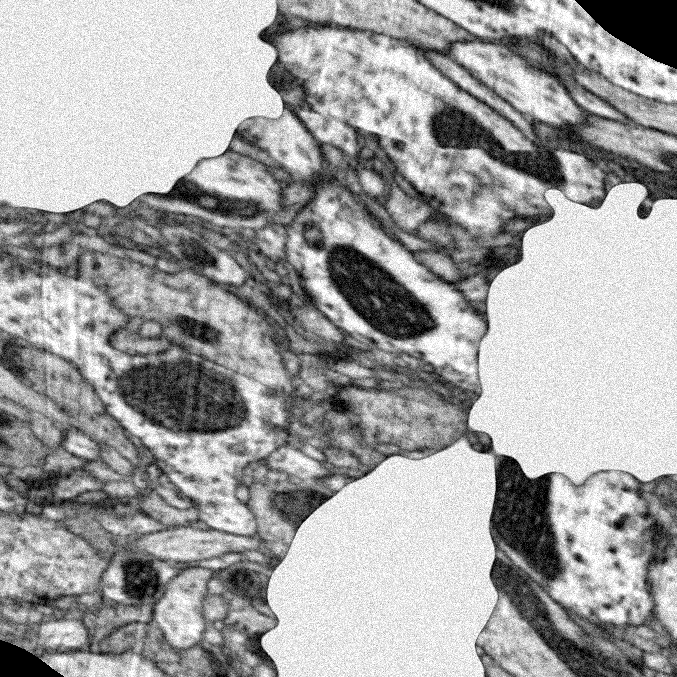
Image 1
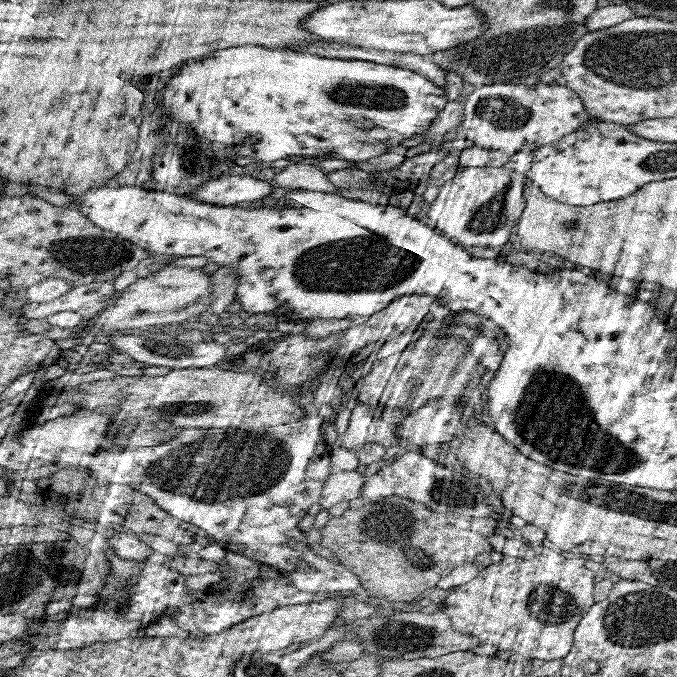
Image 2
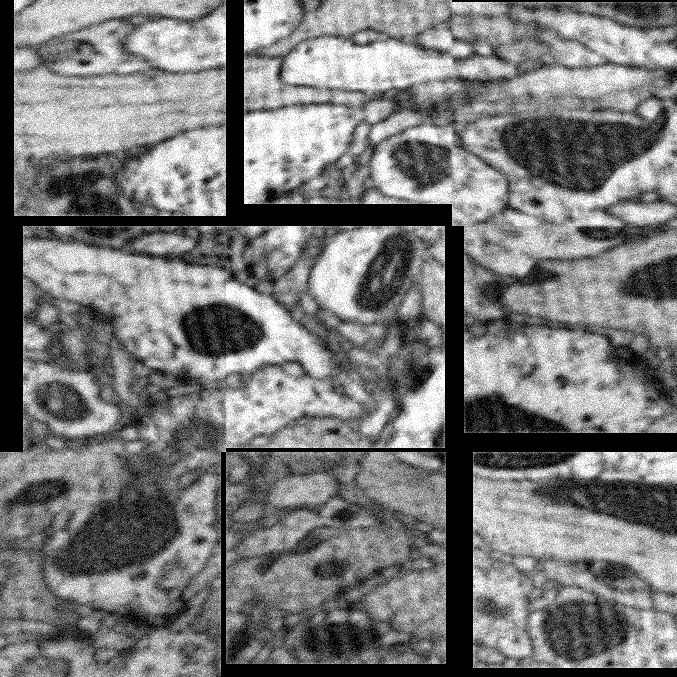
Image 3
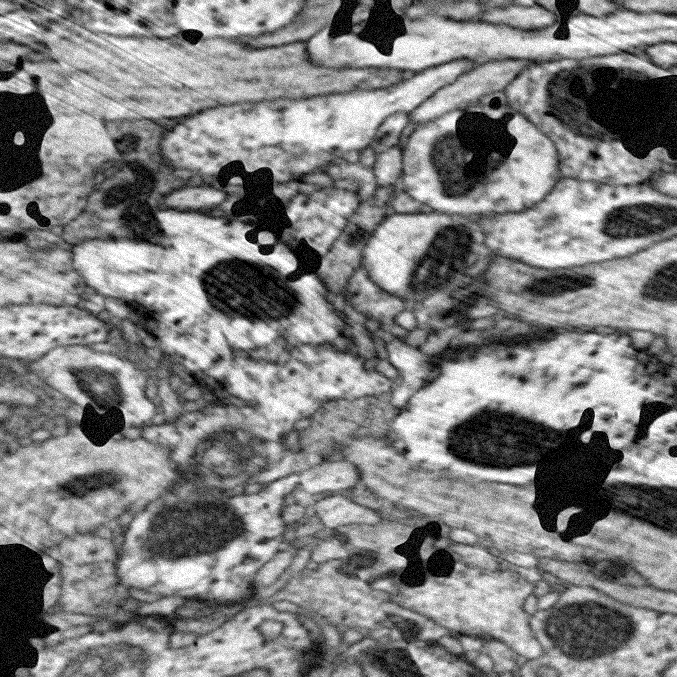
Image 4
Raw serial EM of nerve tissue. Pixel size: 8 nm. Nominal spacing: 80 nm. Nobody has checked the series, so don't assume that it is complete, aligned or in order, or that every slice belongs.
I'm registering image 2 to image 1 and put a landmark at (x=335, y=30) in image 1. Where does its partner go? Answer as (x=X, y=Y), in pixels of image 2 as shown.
(x=185, y=65)

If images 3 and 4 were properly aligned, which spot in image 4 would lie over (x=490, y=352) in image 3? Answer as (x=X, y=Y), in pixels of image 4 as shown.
(x=495, y=366)

